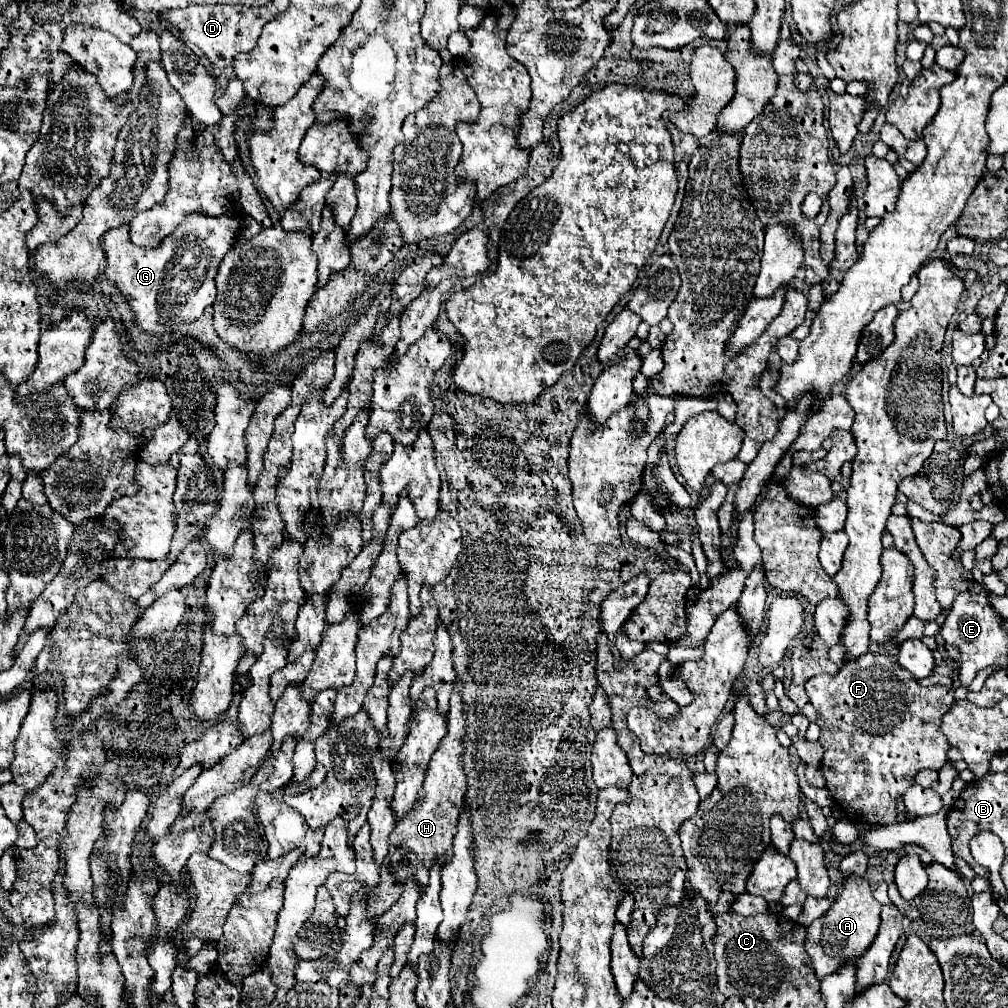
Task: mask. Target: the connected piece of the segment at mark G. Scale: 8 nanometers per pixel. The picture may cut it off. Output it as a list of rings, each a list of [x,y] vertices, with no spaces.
[[[226,211],[220,217],[192,213],[158,247],[134,245],[130,241],[129,225],[110,229],[106,237],[102,237],[102,247],[108,259],[106,277],[114,281],[122,293],[126,293],[140,329],[160,337],[168,329],[178,329],[186,321],[190,323],[200,319],[214,303],[214,277],[218,273],[218,265],[230,245],[238,239],[240,231],[242,217],[238,211]]]

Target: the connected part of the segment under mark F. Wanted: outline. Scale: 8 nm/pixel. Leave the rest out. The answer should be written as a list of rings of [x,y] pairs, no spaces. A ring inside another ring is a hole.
[[[864,653],[848,661],[836,675],[816,675],[806,683],[818,713],[824,747],[822,773],[834,803],[856,825],[896,823],[896,801],[912,785],[920,769],[940,771],[950,743],[942,733],[942,715],[954,705],[954,689],[920,687],[890,655]]]

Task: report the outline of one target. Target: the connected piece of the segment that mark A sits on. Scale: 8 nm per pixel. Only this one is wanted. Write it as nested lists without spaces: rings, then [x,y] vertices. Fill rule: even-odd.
[[[850,875],[842,881],[832,909],[808,925],[808,937],[804,941],[818,981],[836,973],[846,961],[854,961],[866,953],[880,929],[880,907],[882,905],[874,899],[870,885],[862,877]]]

